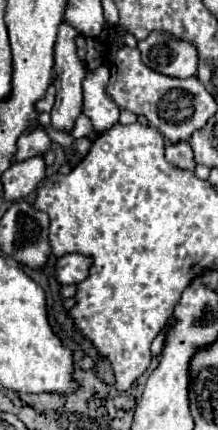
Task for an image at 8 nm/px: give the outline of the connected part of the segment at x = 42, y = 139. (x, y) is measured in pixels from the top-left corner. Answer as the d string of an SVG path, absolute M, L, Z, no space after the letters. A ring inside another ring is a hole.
M36 126L28 132L24 132L18 138L18 152L16 152L16 162L32 158L32 156L42 156L48 148L50 148L52 140L46 134L46 130L42 126Z

